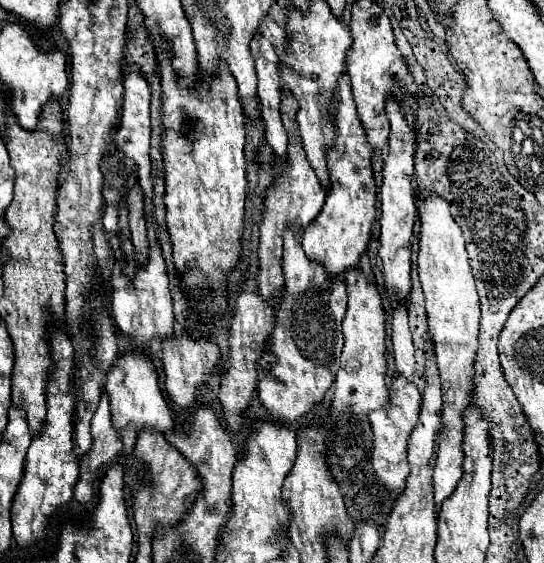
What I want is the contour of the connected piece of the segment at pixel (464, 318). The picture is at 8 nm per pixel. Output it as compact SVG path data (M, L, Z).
M417 188L415 206L421 218L421 236L419 236L419 280L427 306L427 322L429 332L435 340L437 366L441 374L441 392L443 392L443 426L439 434L439 452L433 474L435 488L435 508L441 508L441 502L455 490L459 476L463 474L463 410L471 402L473 392L473 364L479 336L479 296L475 290L475 280L471 274L471 266L467 260L465 238L459 224L453 220L449 212L449 202L435 194L429 188Z

